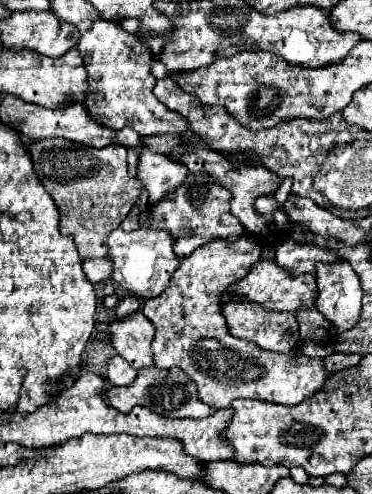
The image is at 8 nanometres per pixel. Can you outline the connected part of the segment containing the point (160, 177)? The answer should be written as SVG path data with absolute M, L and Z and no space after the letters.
M144 149L138 159L138 179L150 193L150 205L160 201L166 193L174 191L186 177L186 167L160 155L152 149Z

